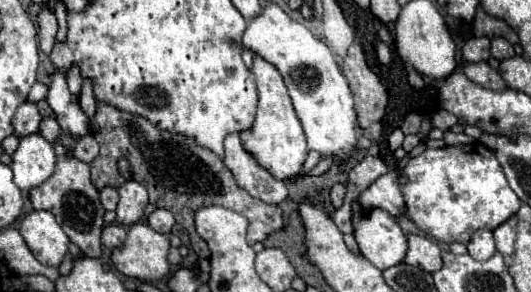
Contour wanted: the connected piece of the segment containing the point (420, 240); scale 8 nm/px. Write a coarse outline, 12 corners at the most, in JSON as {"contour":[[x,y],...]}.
{"contour":[[408,235],[404,261],[428,273],[442,267],[442,249],[428,237]]}

